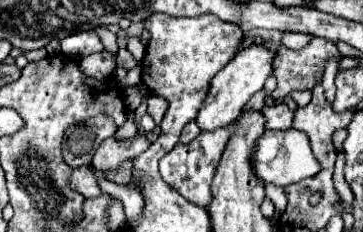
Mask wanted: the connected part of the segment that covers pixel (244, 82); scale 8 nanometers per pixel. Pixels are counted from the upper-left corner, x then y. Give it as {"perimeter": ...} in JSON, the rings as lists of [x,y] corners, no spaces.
{"perimeter":[[[250,45],[242,49],[242,53],[234,57],[232,63],[228,63],[228,67],[224,67],[220,75],[216,75],[216,79],[212,79],[208,87],[208,99],[204,99],[204,107],[200,107],[200,115],[196,115],[194,119],[200,131],[214,131],[236,121],[248,99],[264,87],[264,81],[272,73],[272,59],[274,53],[270,53],[264,45]]]}

